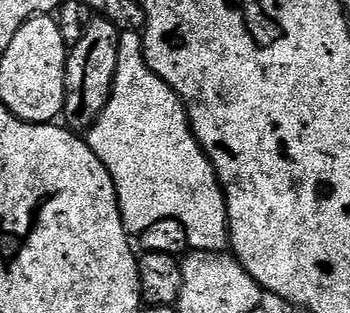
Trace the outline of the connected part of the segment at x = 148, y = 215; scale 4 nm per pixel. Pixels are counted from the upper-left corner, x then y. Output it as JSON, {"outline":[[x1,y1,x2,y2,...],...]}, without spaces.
{"outline":[[121,32,112,94,106,103,106,111,102,111,94,127,88,130,86,140,94,155,102,159,106,171,110,171,110,179,114,179,122,223,129,235,142,234,146,227,161,219,178,219,182,227,186,227,188,244,193,250,223,253,229,248,224,186,216,178,210,159,192,133,184,102,146,63,144,38,140,33]]}

